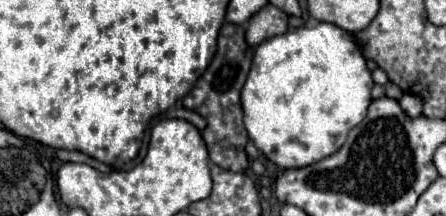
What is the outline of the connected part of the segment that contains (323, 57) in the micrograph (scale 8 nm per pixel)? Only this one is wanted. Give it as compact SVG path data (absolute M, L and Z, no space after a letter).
M318 22L316 26L300 26L286 34L268 38L256 48L252 70L240 92L244 126L254 146L280 168L302 168L334 154L340 148L336 142L364 120L368 104L372 102L370 90L374 82L366 68L366 60L352 38L350 32L336 24Z

